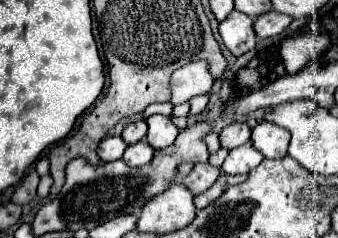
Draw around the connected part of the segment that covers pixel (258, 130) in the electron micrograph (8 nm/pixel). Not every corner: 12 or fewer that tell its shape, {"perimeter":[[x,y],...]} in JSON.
{"perimeter":[[268,121],[250,141],[266,159],[284,157],[288,131]]}

